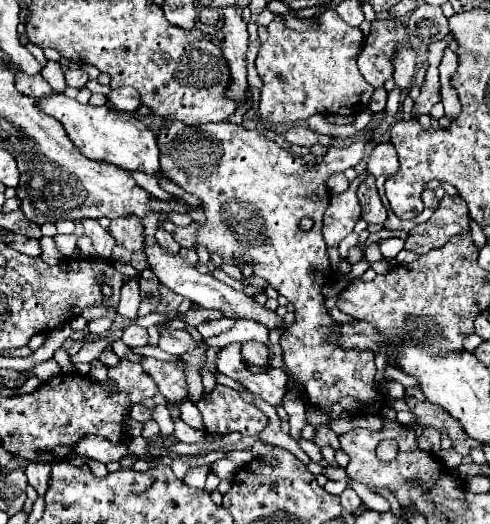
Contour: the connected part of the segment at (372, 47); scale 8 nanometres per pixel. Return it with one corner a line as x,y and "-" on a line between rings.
376,19
372,23
366,49
358,57
358,69
372,87
382,87
392,77
392,57
398,43
408,41
408,33
396,19

